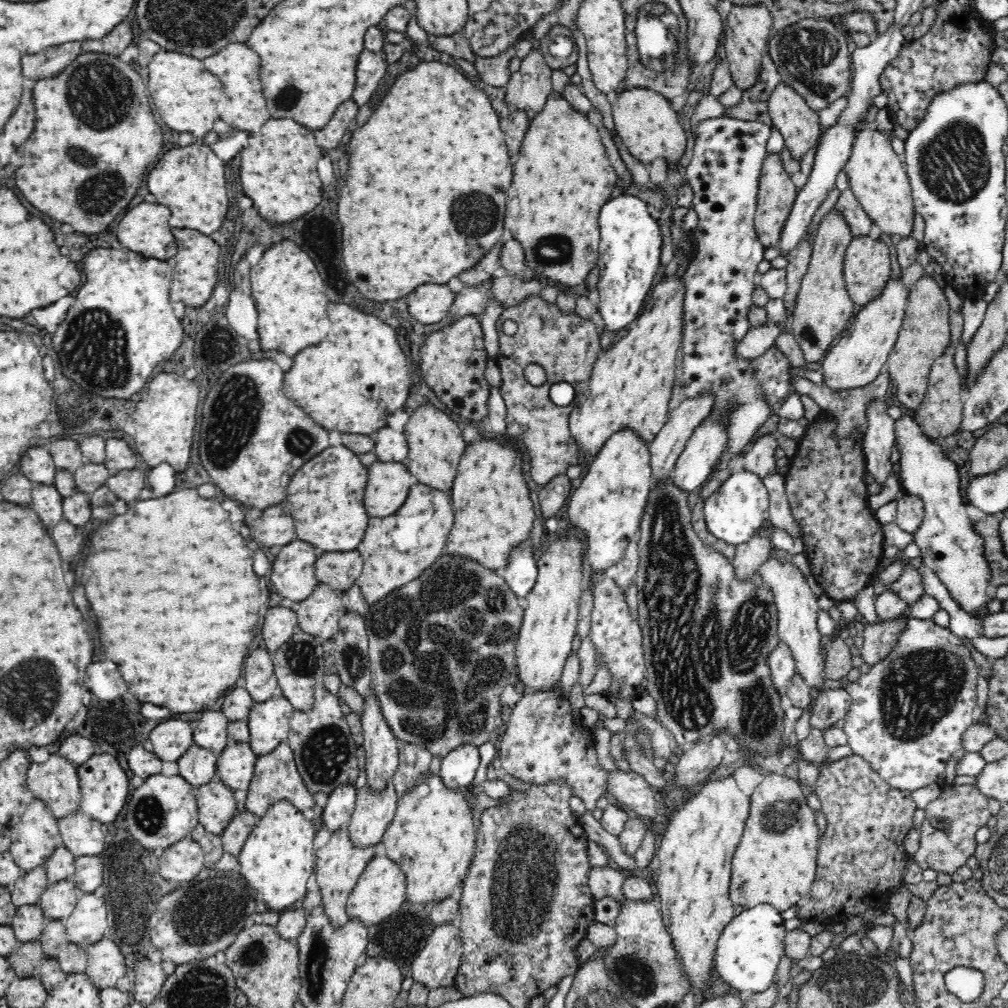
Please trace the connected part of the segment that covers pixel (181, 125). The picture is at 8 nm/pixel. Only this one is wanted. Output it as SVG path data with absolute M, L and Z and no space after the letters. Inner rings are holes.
M162 50L152 56L148 70L148 92L156 102L154 106L160 118L178 133L194 132L197 137L208 134L212 124L218 120L216 102L222 96L222 84L204 68L204 62L185 54Z

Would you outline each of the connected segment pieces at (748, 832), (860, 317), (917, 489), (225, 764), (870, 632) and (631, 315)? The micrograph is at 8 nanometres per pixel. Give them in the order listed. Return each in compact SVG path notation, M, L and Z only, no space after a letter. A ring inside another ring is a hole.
M766 773L750 796L750 816L732 858L730 899L734 905L744 910L770 904L784 912L808 894L816 878L820 840L814 813L798 780Z
M900 277L890 278L881 296L872 300L853 317L852 324L845 330L835 345L829 348L822 362L823 385L830 390L852 390L862 388L876 380L885 367L888 354L892 352L898 332L902 326L907 298L910 290L900 282Z
M906 411L894 422L895 445L900 451L896 465L902 492L922 499L925 514L922 524L912 537L918 545L923 563L946 585L948 592L974 619L984 621L990 616L988 602L994 598L990 584L990 563L984 557L984 538L974 529L960 492L958 465L948 459L942 441L929 437L922 426Z
M229 741L218 758L216 778L231 788L236 801L245 802L258 758L250 743Z
M909 608L908 615L900 617L900 620L890 622L880 621L880 624L866 624L858 642L862 661L868 665L876 665L882 662L890 652L893 652L896 640L901 633L906 631L911 620Z
M622 193L620 196L611 199L602 206L599 216L599 254L598 268L600 268L600 279L598 280L597 298L595 299L604 320L604 329L608 331L626 331L638 318L647 292L653 288L654 276L660 266L660 256L662 250L662 227L650 214L648 214L647 204L639 197Z

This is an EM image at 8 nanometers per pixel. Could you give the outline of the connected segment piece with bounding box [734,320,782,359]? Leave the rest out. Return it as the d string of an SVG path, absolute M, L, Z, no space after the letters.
M771 320L760 326L750 326L746 336L742 336L742 342L736 346L736 357L748 357L755 359L762 356L766 350L775 346L775 340L782 334L781 328Z

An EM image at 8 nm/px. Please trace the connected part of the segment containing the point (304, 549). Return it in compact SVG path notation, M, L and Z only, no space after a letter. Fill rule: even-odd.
M294 540L282 548L272 562L272 584L274 588L294 602L306 600L316 588L319 580L314 572L319 551L312 544Z

